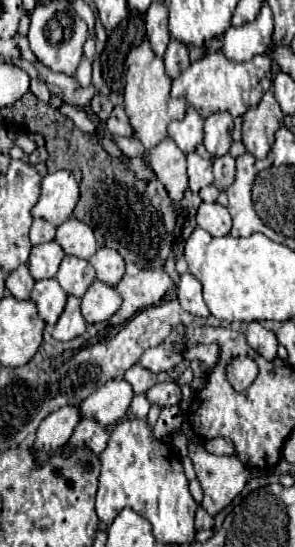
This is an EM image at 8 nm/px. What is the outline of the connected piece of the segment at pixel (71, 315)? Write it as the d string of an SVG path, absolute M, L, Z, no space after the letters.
M68 296L68 302L64 306L64 312L60 314L52 336L56 340L72 340L76 336L82 336L86 332L86 322L80 314L80 300L76 296Z

